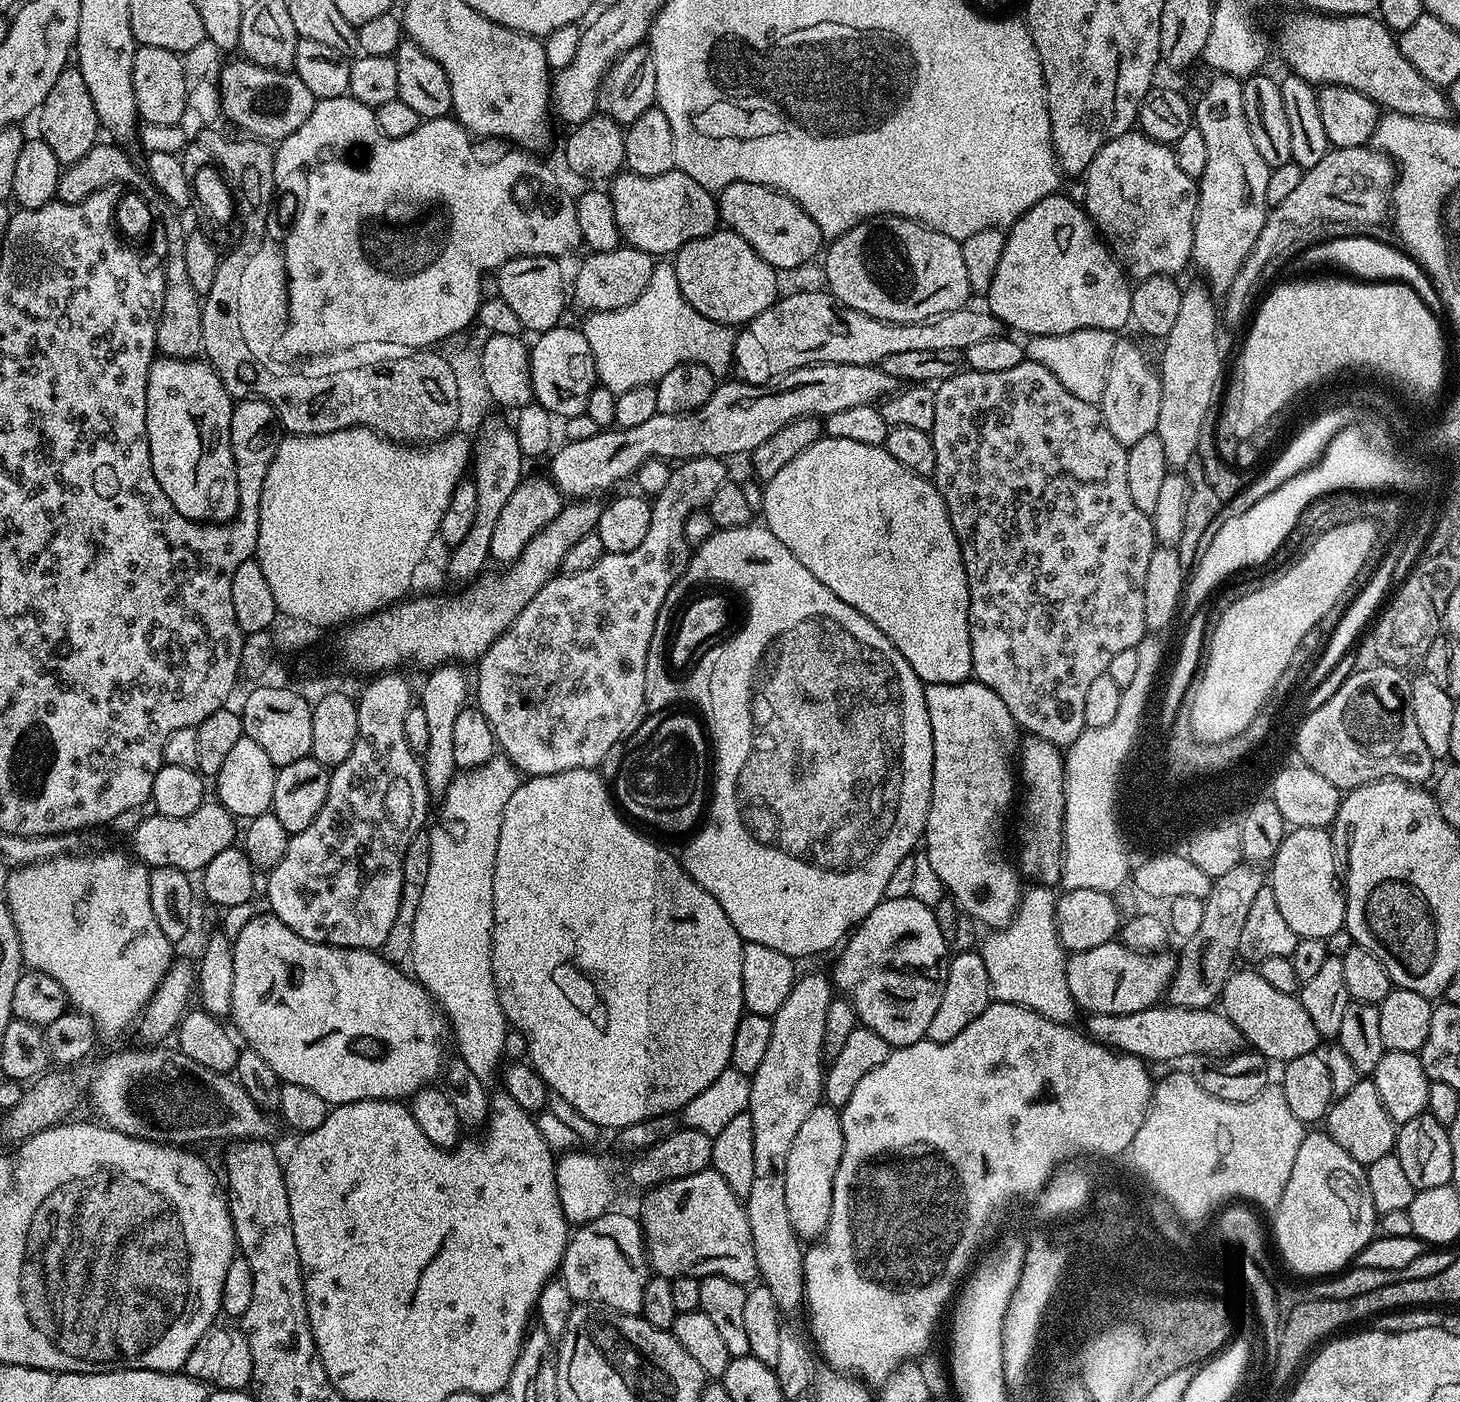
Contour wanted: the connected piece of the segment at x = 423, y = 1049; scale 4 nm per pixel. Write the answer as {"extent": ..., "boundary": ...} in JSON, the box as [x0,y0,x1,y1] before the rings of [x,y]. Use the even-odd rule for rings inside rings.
{"extent":[230,914,446,1104],"boundary":[[[265,914],[265,916],[252,916],[240,928],[240,933],[235,933],[232,942],[234,954],[234,994],[232,995],[232,1011],[230,1020],[236,1023],[235,1031],[242,1037],[247,1047],[253,1048],[262,1059],[270,1065],[270,1070],[279,1076],[281,1081],[294,1086],[306,1086],[306,1090],[314,1090],[318,1098],[322,1098],[329,1104],[349,1104],[359,1100],[394,1100],[403,1101],[411,1098],[421,1088],[427,1088],[432,1080],[441,1075],[444,1056],[440,1053],[440,1043],[446,1040],[446,1017],[440,1011],[430,993],[420,985],[419,980],[413,978],[407,971],[401,970],[397,965],[385,960],[379,951],[371,948],[336,948],[332,944],[319,944],[310,942],[294,930],[286,926],[277,916]]]}

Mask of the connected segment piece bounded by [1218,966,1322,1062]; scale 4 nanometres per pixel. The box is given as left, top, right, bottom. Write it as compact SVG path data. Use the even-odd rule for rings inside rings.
M1244 966L1244 969L1233 970L1222 986L1218 999L1219 1007L1226 1018L1238 1026L1241 1037L1248 1040L1255 1051L1268 1057L1269 1061L1287 1062L1294 1058L1302 1058L1302 1054L1310 1054L1321 1047L1322 1037L1318 1034L1310 1014L1306 1014L1306 1006L1302 1006L1299 995L1282 994L1282 990L1274 990L1260 977L1259 971Z

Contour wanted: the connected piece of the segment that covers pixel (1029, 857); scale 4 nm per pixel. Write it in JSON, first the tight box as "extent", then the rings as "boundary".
{"extent":[1018,738,1064,886],"boundary":[[[1028,738],[1025,741],[1018,752],[1018,780],[1022,785],[1024,820],[1028,828],[1020,832],[1019,871],[1037,885],[1056,886],[1060,883],[1060,867],[1064,861],[1064,752],[1045,740]]]}

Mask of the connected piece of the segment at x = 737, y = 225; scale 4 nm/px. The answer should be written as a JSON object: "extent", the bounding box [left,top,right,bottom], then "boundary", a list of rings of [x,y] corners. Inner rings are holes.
{"extent":[718,182,822,270],"boundary":[[[730,182],[718,193],[718,220],[729,232],[736,232],[768,265],[777,270],[800,268],[821,251],[822,237],[818,222],[794,202],[785,192],[767,188],[758,182]],[[820,248],[820,249],[819,249]]]}

